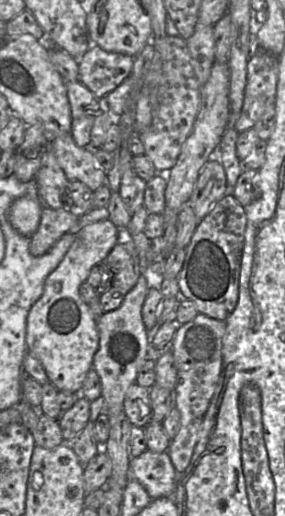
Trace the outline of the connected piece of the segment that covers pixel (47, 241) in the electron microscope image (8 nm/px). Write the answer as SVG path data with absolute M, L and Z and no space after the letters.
M43 207L39 227L30 238L30 253L35 257L46 254L63 235L69 233L78 218L65 209Z

